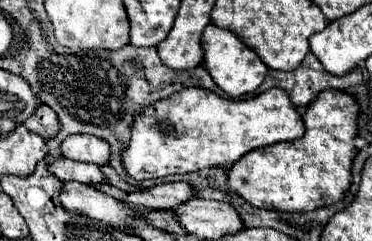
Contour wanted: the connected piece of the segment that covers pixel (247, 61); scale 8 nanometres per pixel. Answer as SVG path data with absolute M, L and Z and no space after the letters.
M209 24L203 32L201 42L203 42L203 50L205 50L205 68L209 70L209 74L217 82L217 86L223 88L223 92L229 94L231 98L239 98L243 94L255 92L261 86L261 82L265 80L265 74L269 68L263 64L263 60L257 56L257 52L251 46L247 46L235 32Z

